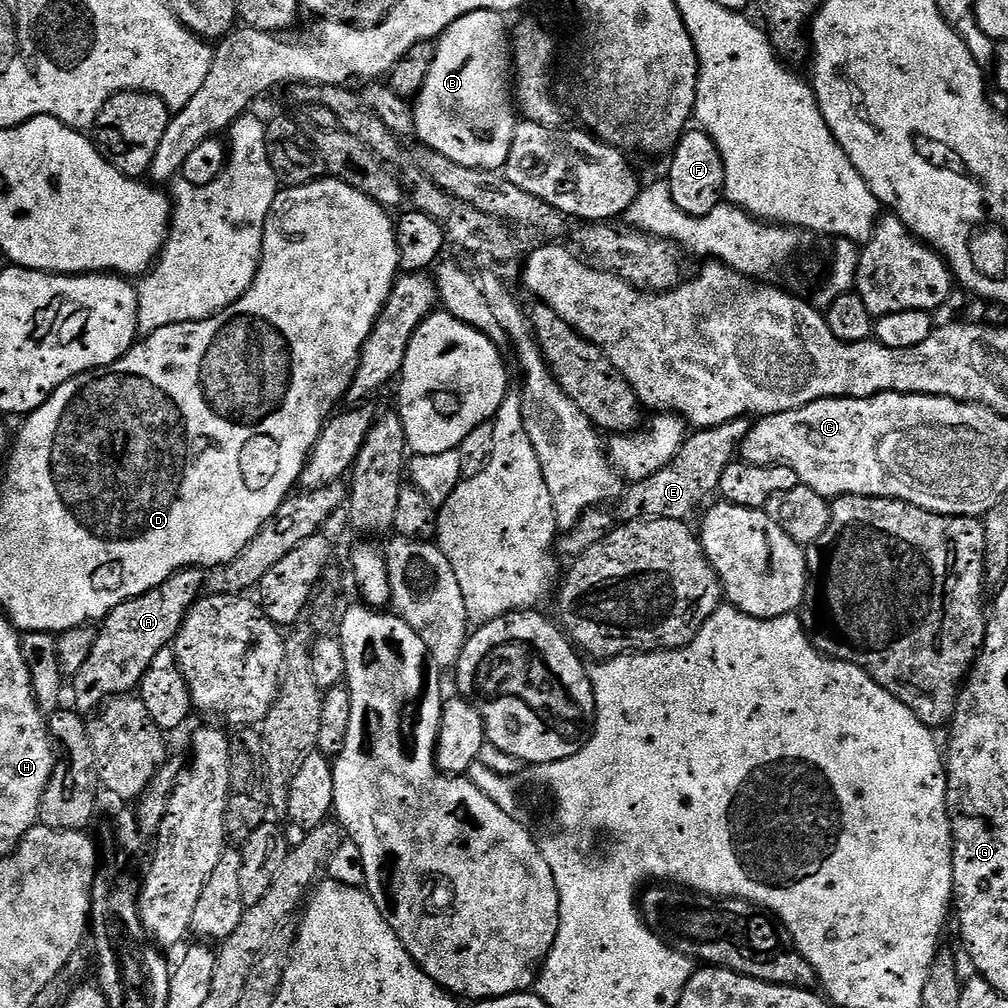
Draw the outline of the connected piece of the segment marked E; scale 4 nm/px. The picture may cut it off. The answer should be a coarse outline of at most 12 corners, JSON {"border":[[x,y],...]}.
{"border":[[753,421],[693,431],[619,501],[620,520],[687,521]]}

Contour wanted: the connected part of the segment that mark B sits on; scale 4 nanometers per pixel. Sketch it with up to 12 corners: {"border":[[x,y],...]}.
{"border":[[505,13],[458,18],[418,103],[427,147],[503,169],[518,129]]}

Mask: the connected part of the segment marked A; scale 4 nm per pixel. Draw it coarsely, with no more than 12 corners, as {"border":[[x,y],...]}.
{"border":[[200,566],[106,617],[74,676],[81,709],[139,689],[205,595]]}

